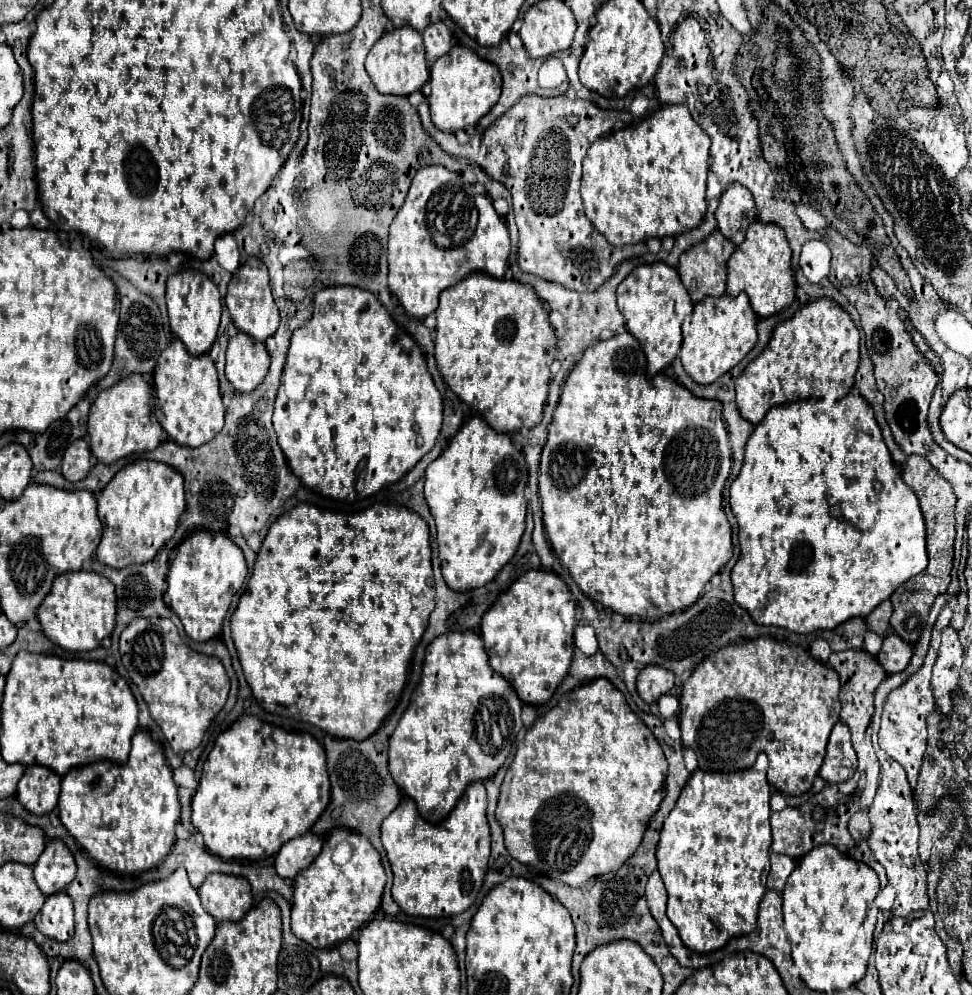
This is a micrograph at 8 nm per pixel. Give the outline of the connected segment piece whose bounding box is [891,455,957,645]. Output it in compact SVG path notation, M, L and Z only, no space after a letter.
M911 455L903 467L903 481L917 493L917 499L921 503L921 511L927 525L927 553L929 553L929 565L923 573L903 583L893 595L893 615L891 615L891 627L895 633L909 645L915 645L919 637L923 635L927 627L929 609L935 603L935 599L947 591L951 583L951 567L953 567L953 539L955 539L955 493L951 489L951 483L943 479L927 459L921 455Z

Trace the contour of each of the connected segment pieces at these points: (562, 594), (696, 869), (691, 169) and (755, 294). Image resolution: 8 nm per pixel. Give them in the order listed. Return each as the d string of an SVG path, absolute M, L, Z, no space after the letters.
M541 569L527 571L485 611L481 637L489 653L489 665L515 687L521 701L543 705L567 675L575 647L575 615L577 601L567 585L559 575Z
M759 753L757 761L753 767L749 769L741 769L741 771L731 771L731 773L723 773L723 771L703 771L697 769L691 779L687 781L687 785L683 787L673 811L667 815L667 819L663 821L663 829L659 835L659 845L657 845L657 869L661 873L661 879L667 887L669 893L669 903L667 903L667 917L671 919L671 923L677 927L681 941L685 943L687 949L695 951L695 953L709 953L715 949L721 949L729 939L739 937L743 933L751 933L755 929L755 921L757 921L757 907L759 901L763 897L765 891L765 881L767 881L767 871L769 871L769 847L771 847L771 829L769 829L769 797L771 797L771 787L767 781L767 755Z
M663 105L661 109L657 109L651 117L645 117L641 123L637 125L627 125L615 133L611 133L609 137L603 137L599 141L595 141L583 161L583 183L581 183L581 197L583 197L583 205L585 205L585 215L587 219L595 225L595 229L615 247L621 245L629 245L629 243L639 243L639 241L647 241L651 237L671 237L671 235L679 235L683 231L689 231L693 227L697 227L705 215L707 209L707 199L705 199L705 183L707 183L707 171L709 171L709 137L707 133L693 121L687 105Z
M753 221L745 233L745 241L735 247L731 259L727 261L727 295L739 295L741 291L749 295L749 303L753 311L759 317L769 317L781 311L783 307L791 305L795 299L795 277L791 269L791 247L785 239L783 229L777 223L763 223L763 221Z

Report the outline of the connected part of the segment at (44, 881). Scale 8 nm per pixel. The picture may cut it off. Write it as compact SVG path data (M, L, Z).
M49 839L43 855L33 865L35 881L45 895L65 891L75 877L75 871L75 859L61 839Z

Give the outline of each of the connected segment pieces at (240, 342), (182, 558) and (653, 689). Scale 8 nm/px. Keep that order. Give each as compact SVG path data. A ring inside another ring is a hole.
M237 333L229 339L225 375L237 391L253 391L263 381L267 369L269 355L261 341L253 339L247 333Z
M197 531L179 545L177 557L169 565L167 597L169 607L177 613L185 633L193 641L207 641L219 635L229 603L241 589L245 577L247 565L243 551L225 533Z
M647 665L641 669L641 673L637 677L637 691L643 701L653 703L661 695L665 695L673 689L673 679L675 679L675 675L669 669L659 667L659 665Z

